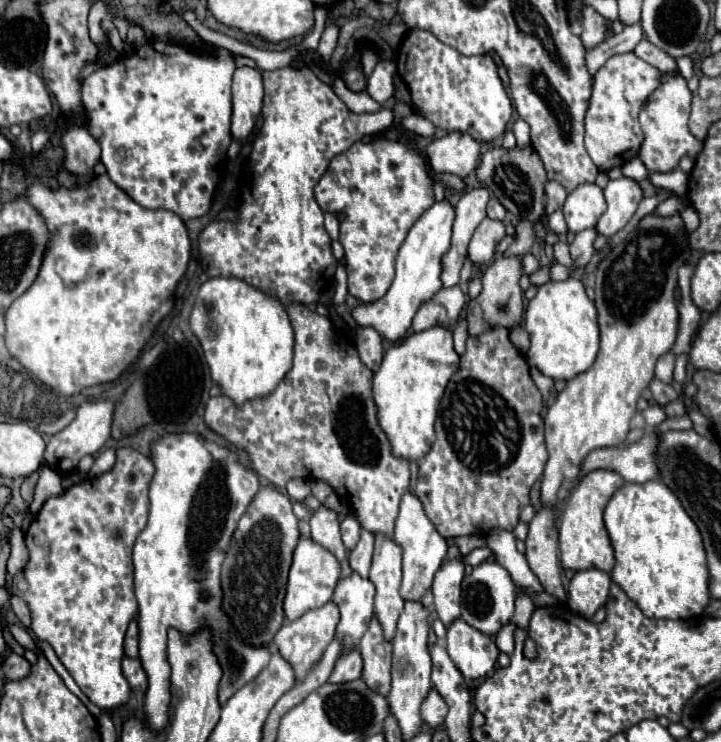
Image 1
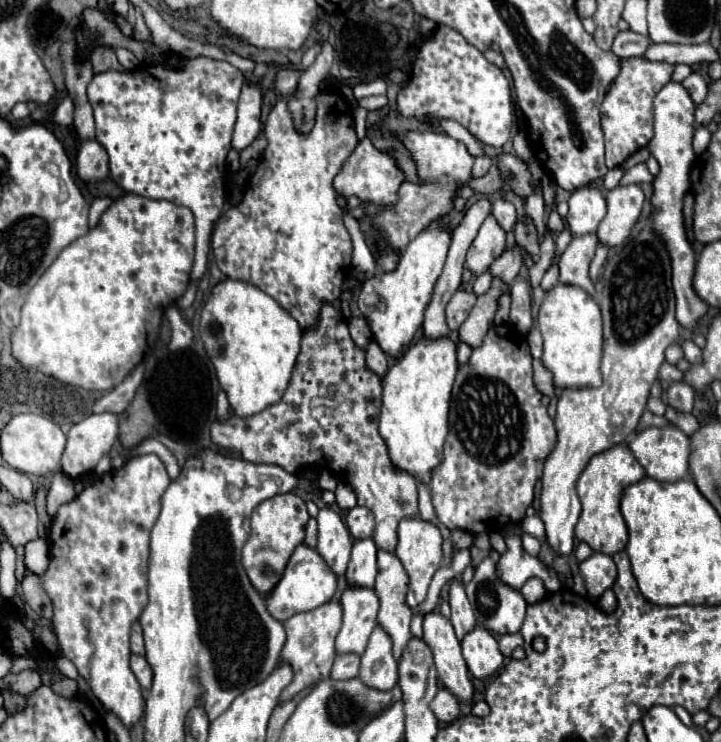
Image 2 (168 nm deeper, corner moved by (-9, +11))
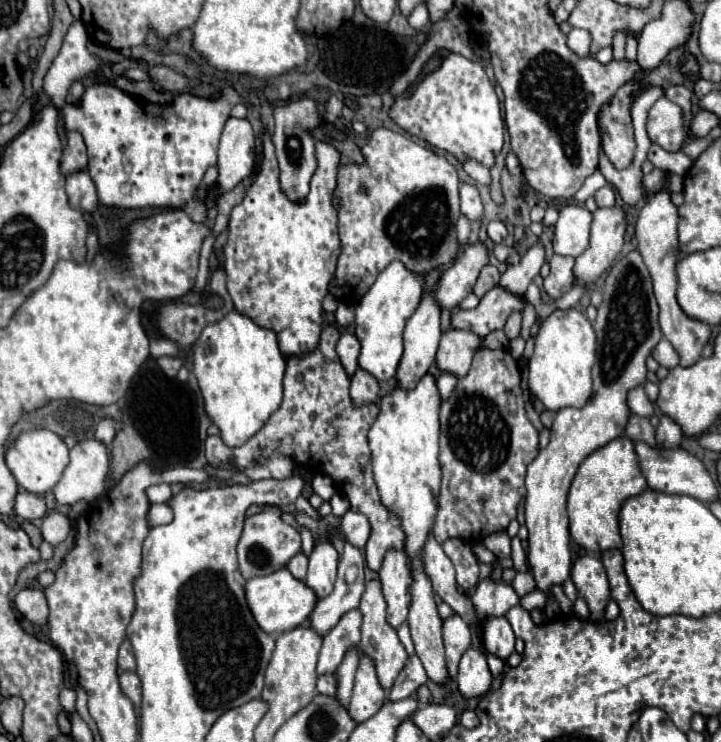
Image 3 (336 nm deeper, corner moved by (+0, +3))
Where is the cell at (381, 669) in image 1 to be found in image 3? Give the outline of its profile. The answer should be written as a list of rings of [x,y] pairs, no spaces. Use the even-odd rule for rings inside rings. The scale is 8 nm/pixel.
[[[360,653],[360,665],[354,679],[354,693],[348,707],[352,719],[356,723],[370,719],[384,705],[384,701],[386,701],[386,691],[378,681],[374,661],[368,655]]]

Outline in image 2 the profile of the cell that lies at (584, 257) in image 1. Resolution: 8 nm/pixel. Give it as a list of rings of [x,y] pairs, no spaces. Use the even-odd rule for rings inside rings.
[[[595,233],[573,237],[559,259],[559,281],[565,285],[575,285],[585,289],[593,299],[597,299],[595,285],[589,279],[589,263],[595,255],[597,237]]]

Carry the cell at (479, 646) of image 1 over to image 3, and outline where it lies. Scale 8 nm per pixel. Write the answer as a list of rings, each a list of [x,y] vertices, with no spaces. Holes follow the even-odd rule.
[[[466,649],[456,675],[458,689],[464,697],[480,697],[490,689],[492,673],[486,663],[486,653],[480,649]]]

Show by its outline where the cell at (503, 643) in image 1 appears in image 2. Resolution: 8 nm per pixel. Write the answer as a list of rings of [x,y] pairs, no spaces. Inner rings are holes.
[[[515,633],[515,635],[501,635],[499,637],[499,649],[501,649],[501,653],[505,657],[511,657],[513,649],[521,647],[521,645],[523,645],[523,637],[519,633]]]

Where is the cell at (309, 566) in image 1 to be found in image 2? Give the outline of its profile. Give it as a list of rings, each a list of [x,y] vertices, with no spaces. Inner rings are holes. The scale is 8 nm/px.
[[[301,543],[293,551],[293,555],[285,567],[285,573],[281,575],[281,581],[273,587],[273,593],[265,595],[265,605],[267,605],[269,613],[273,617],[277,617],[277,621],[283,623],[297,613],[305,613],[305,611],[311,611],[311,609],[327,603],[335,595],[335,589],[337,589],[335,573],[329,569],[329,565],[321,559],[321,555],[315,549],[309,549],[305,543]]]

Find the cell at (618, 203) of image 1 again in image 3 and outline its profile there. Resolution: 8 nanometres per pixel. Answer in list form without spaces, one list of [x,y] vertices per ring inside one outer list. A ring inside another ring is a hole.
[[[620,205],[598,207],[590,229],[590,247],[576,257],[576,283],[592,285],[622,251],[626,233],[626,211]]]

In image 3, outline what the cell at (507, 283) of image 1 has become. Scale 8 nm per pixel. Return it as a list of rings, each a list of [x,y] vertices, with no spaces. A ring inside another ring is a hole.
[[[448,329],[440,339],[440,347],[436,355],[438,367],[442,371],[454,373],[456,377],[464,377],[464,373],[468,373],[470,369],[476,349],[480,347],[482,347],[482,339],[476,333]]]

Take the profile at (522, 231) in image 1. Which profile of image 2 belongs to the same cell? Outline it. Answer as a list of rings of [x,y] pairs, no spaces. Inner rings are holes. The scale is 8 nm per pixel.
[[[513,247],[513,249],[507,249],[501,257],[497,257],[497,261],[493,261],[489,271],[493,277],[499,277],[507,285],[511,285],[519,273],[523,261],[525,261],[525,249]]]

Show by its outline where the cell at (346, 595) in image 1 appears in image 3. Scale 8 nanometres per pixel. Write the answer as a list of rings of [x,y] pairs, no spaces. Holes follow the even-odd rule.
[[[352,609],[340,617],[336,627],[332,627],[324,635],[324,645],[318,657],[318,675],[334,673],[344,659],[344,655],[358,647],[360,643],[360,625],[362,625],[362,613],[358,609]]]

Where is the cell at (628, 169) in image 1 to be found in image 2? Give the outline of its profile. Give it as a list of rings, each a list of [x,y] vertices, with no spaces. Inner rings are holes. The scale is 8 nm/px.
[[[639,163],[635,165],[633,169],[625,171],[625,175],[621,177],[619,185],[633,185],[633,183],[651,183],[655,177],[649,173],[647,165],[645,163]]]

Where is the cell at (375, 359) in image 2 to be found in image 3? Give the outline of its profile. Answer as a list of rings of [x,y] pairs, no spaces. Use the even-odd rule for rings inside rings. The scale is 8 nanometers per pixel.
[[[356,369],[354,377],[352,377],[352,387],[350,387],[350,397],[354,401],[354,405],[364,405],[370,401],[378,399],[378,381],[364,369]]]

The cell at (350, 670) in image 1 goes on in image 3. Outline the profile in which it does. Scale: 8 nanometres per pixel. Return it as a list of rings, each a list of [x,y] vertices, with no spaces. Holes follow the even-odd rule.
[[[328,673],[328,675],[322,675],[318,677],[318,693],[324,693],[324,695],[336,695],[336,675]]]

